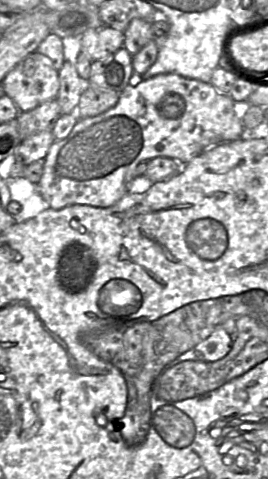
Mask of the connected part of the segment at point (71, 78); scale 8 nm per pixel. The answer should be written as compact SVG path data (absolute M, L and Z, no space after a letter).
M65 61L59 70L60 88L56 97L62 115L76 112L86 82L79 76L75 64Z

